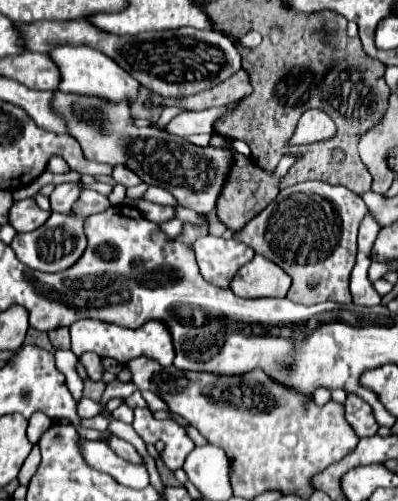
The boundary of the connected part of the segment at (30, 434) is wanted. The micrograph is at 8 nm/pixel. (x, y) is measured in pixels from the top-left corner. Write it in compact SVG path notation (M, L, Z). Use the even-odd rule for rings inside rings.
M35 412L28 421L26 432L29 441L33 445L37 444L37 442L39 442L39 436L41 436L47 428L51 428L51 424L53 424L53 422L51 422L47 416L43 416L43 412Z

